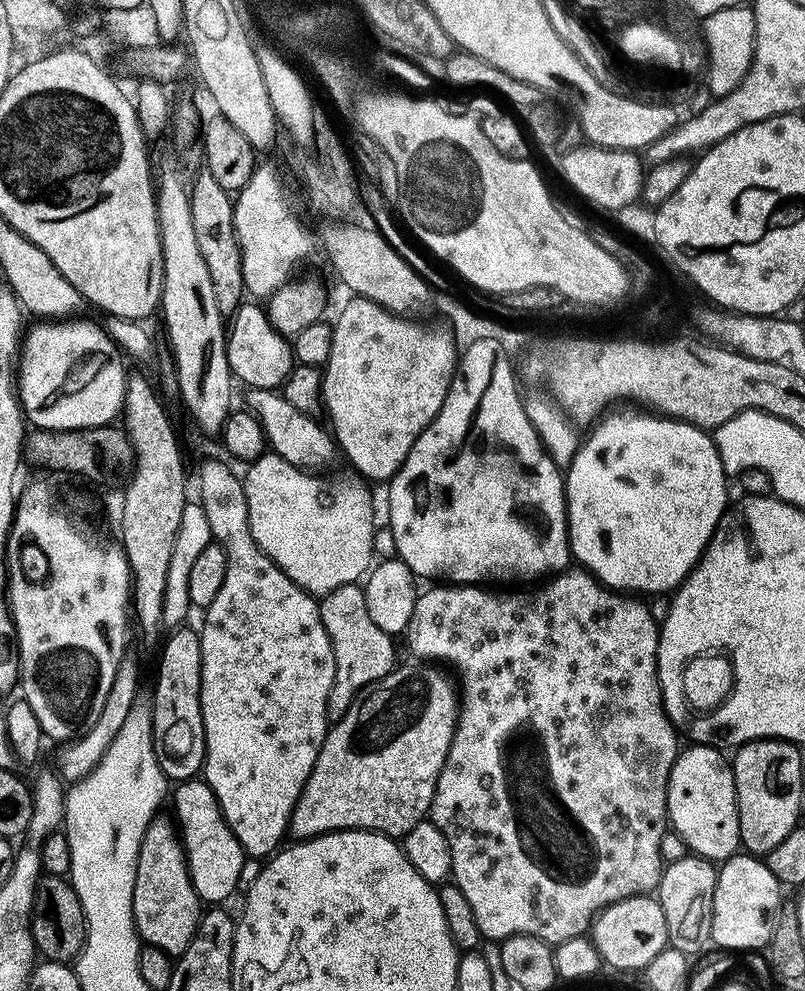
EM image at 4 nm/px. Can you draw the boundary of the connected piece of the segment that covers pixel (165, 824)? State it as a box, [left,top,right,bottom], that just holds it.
[134,818,202,958]

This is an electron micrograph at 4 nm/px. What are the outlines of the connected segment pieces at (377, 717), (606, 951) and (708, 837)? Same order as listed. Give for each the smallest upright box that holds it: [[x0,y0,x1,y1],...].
[[290,662,462,841],[590,896,669,973],[668,746,742,862]]

